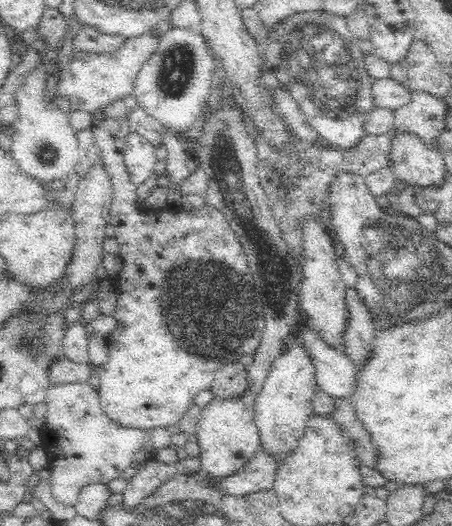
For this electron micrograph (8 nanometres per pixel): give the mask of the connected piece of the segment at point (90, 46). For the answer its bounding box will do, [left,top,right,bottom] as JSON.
[71,25,127,52]

